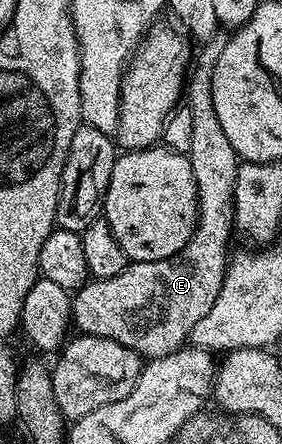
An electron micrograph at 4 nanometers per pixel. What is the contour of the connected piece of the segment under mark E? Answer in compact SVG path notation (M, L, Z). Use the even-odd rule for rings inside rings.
M217 33L205 40L201 44L202 52L197 52L196 62L193 64L192 70L188 75L188 106L190 116L192 117L192 145L188 152L188 158L192 165L192 177L196 177L196 189L198 190L198 224L192 233L192 237L188 241L188 245L184 245L184 249L180 249L180 253L176 253L167 259L160 261L144 261L143 263L127 262L126 268L120 273L116 273L116 277L108 277L107 279L91 278L87 283L73 292L72 295L72 323L81 334L95 335L96 337L108 337L112 341L116 341L120 345L124 345L128 349L132 349L136 354L145 357L147 360L159 359L165 355L171 355L179 347L183 346L189 340L192 329L196 329L196 321L200 321L200 317L208 314L208 309L212 309L212 305L216 305L216 297L222 288L224 281L224 273L226 272L226 264L228 262L228 254L226 250L230 247L230 234L235 234L234 226L234 190L236 189L236 177L238 176L238 168L240 160L236 149L232 149L232 144L228 142L228 136L225 135L223 127L220 126L220 121L216 117L216 105L212 105L212 73L216 69L216 61L220 61L220 53L224 49L227 36L222 33Z

